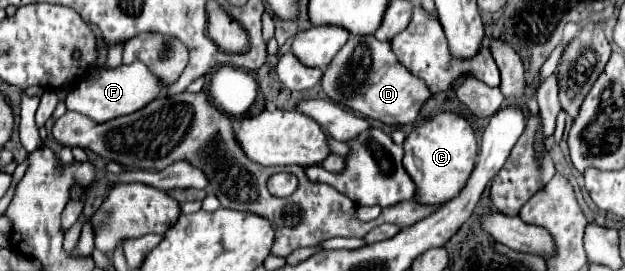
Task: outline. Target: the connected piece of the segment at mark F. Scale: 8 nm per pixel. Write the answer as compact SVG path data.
M132 63L132 65L120 65L118 69L98 71L90 75L88 79L80 79L76 87L68 91L66 107L68 111L82 113L90 117L94 123L106 123L110 119L116 119L120 115L134 113L148 105L154 97L160 95L160 83L158 79L144 67L144 63Z

